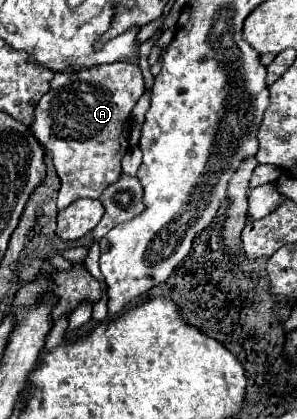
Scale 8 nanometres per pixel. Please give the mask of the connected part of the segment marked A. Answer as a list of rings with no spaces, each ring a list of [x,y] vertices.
[[[111,63],[81,73],[55,73],[49,93],[37,103],[33,133],[45,151],[51,153],[53,165],[61,179],[57,207],[65,209],[81,197],[99,199],[101,191],[119,179],[121,157],[129,149],[131,111],[143,95],[143,75],[139,65]]]

